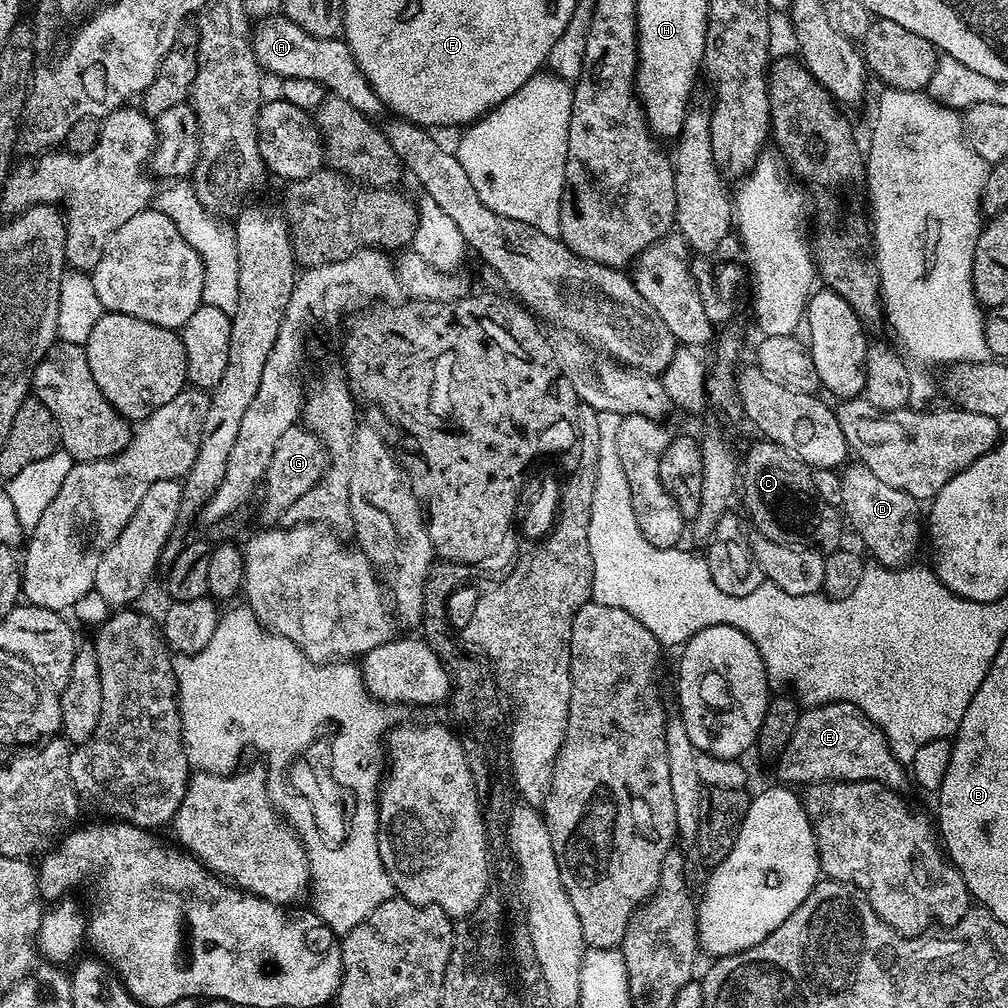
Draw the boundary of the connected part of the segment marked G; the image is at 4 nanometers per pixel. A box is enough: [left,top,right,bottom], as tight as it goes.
[260,426,329,526]

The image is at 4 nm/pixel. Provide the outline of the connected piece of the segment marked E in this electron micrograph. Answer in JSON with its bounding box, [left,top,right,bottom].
[776,700,910,790]

